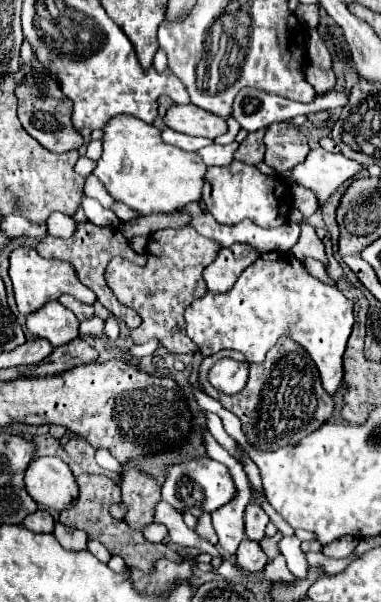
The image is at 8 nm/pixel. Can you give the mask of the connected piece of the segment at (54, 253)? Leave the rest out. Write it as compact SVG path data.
M77 222L77 228L75 228L75 234L71 238L53 238L53 236L45 236L39 244L37 244L37 252L43 256L43 258L57 258L57 260L67 260L73 264L75 272L77 272L77 278L87 286L91 288L99 302L111 312L115 314L119 320L123 320L131 330L137 328L141 324L141 316L133 310L133 308L127 308L123 306L115 294L109 290L109 286L105 284L105 278L103 278L103 272L105 272L105 266L111 258L115 256L121 256L137 266L145 266L147 264L147 258L145 254L137 254L133 252L133 248L129 246L129 240L123 236L123 232L119 228L113 228L113 226L97 226L93 222Z

